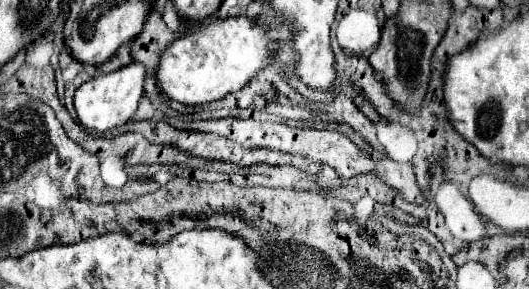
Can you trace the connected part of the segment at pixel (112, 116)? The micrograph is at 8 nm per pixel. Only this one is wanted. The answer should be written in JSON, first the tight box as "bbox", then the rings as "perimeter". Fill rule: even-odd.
{"bbox":[75,63,147,133],"perimeter":[[[131,63],[115,73],[97,75],[91,81],[83,83],[75,91],[75,111],[77,111],[79,123],[97,133],[105,133],[113,127],[119,127],[127,121],[131,121],[131,117],[137,111],[137,103],[145,93],[145,73],[147,73],[147,69],[143,65]]]}

